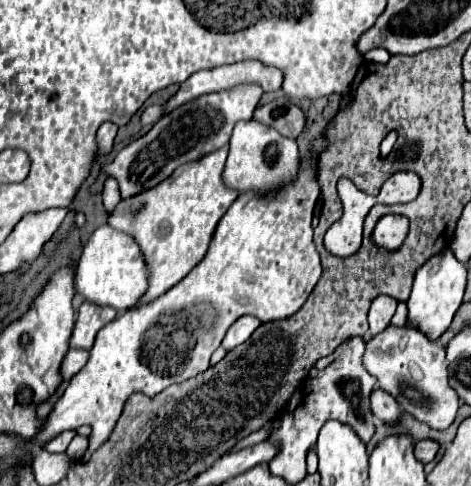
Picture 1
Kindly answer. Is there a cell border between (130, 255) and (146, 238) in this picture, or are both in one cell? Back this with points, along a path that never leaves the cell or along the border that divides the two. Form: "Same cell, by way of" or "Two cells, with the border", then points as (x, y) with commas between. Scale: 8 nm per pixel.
Two cells, with the border (107, 224), (113, 227), (113, 229), (130, 235), (137, 242), (145, 258), (148, 287), (145, 294), (138, 300), (136, 306)

